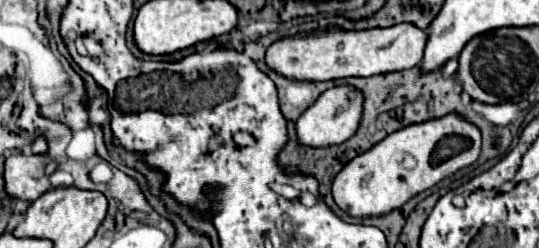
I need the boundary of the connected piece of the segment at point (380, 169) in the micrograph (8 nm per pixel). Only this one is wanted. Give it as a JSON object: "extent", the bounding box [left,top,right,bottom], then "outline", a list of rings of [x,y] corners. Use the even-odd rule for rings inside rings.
{"extent":[332,113,480,217],"outline":[[[452,113],[452,115],[446,115],[446,117],[440,117],[440,119],[432,119],[432,121],[426,121],[426,123],[418,123],[418,125],[408,125],[392,135],[388,135],[384,141],[380,141],[378,145],[374,145],[372,149],[368,149],[366,153],[358,155],[356,159],[352,159],[338,175],[336,179],[332,181],[332,197],[336,201],[336,205],[346,211],[348,215],[352,217],[380,217],[380,215],[386,215],[394,209],[400,209],[408,199],[412,199],[414,195],[430,189],[432,185],[440,183],[442,179],[450,177],[452,173],[472,165],[478,155],[480,155],[480,131],[476,125],[468,123],[466,119],[462,119],[460,115]],[[410,155],[414,157],[416,165],[412,169],[406,169],[402,165],[404,157]]]}

